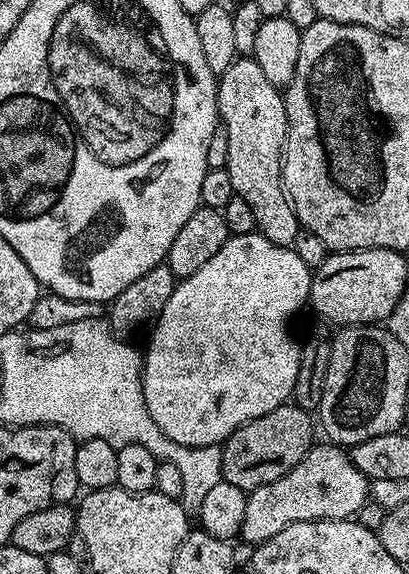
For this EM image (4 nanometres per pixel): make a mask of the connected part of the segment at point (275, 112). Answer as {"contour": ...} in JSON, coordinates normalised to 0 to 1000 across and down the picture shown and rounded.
{"contour":[[[604,96],[577,98],[572,110],[531,141],[531,204],[557,232],[555,296],[577,343],[599,347],[619,368],[623,397],[658,423],[719,429],[736,397],[721,364],[692,331],[692,263],[702,251],[702,178],[685,150],[658,145],[638,117]]]}

